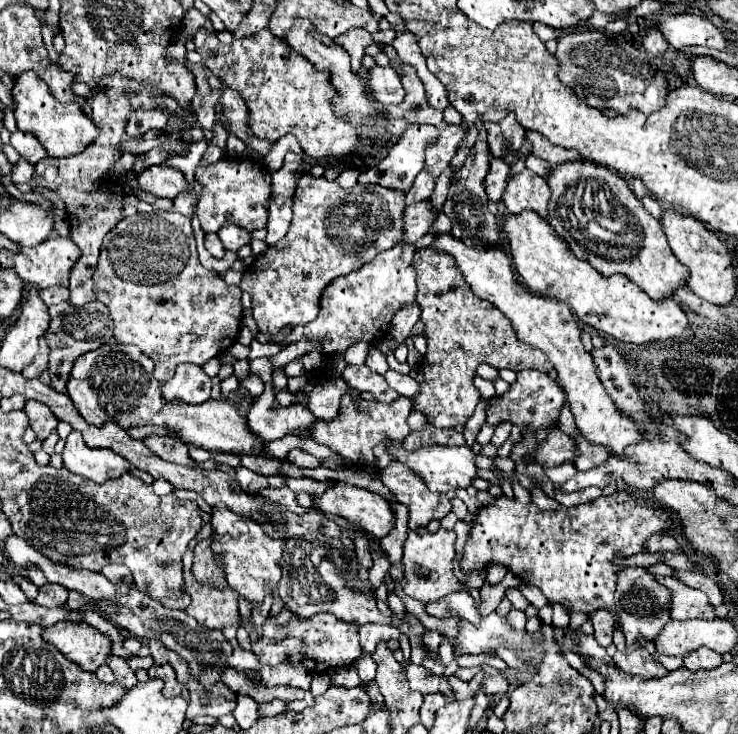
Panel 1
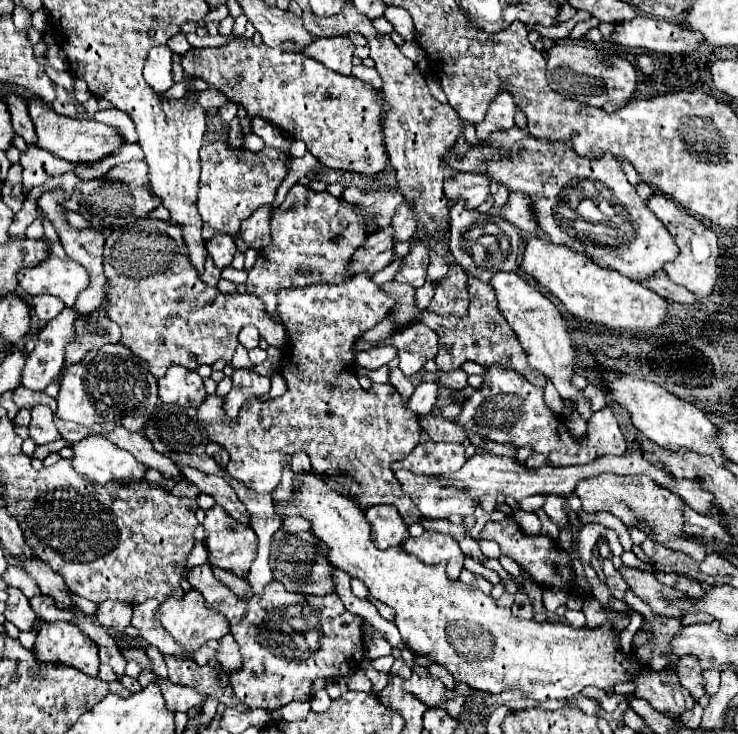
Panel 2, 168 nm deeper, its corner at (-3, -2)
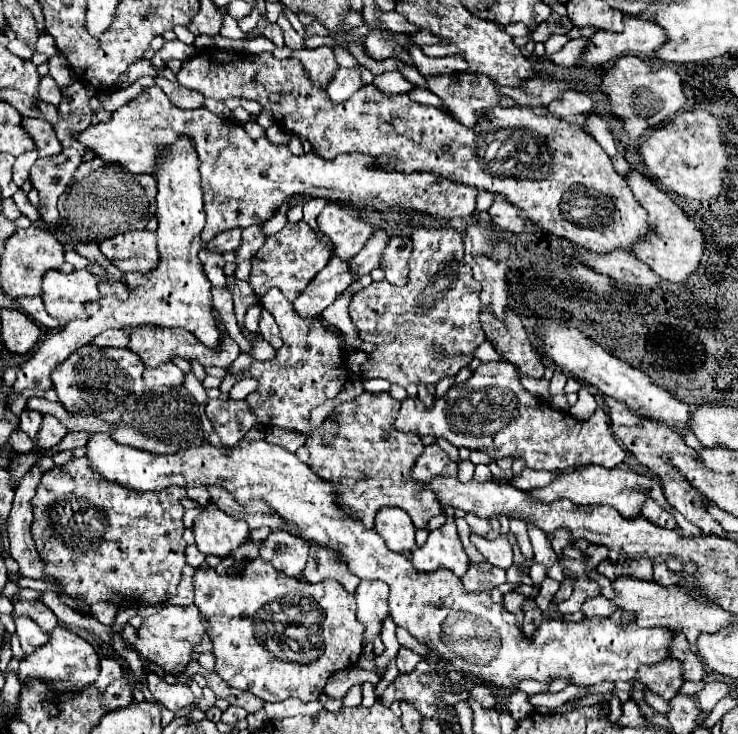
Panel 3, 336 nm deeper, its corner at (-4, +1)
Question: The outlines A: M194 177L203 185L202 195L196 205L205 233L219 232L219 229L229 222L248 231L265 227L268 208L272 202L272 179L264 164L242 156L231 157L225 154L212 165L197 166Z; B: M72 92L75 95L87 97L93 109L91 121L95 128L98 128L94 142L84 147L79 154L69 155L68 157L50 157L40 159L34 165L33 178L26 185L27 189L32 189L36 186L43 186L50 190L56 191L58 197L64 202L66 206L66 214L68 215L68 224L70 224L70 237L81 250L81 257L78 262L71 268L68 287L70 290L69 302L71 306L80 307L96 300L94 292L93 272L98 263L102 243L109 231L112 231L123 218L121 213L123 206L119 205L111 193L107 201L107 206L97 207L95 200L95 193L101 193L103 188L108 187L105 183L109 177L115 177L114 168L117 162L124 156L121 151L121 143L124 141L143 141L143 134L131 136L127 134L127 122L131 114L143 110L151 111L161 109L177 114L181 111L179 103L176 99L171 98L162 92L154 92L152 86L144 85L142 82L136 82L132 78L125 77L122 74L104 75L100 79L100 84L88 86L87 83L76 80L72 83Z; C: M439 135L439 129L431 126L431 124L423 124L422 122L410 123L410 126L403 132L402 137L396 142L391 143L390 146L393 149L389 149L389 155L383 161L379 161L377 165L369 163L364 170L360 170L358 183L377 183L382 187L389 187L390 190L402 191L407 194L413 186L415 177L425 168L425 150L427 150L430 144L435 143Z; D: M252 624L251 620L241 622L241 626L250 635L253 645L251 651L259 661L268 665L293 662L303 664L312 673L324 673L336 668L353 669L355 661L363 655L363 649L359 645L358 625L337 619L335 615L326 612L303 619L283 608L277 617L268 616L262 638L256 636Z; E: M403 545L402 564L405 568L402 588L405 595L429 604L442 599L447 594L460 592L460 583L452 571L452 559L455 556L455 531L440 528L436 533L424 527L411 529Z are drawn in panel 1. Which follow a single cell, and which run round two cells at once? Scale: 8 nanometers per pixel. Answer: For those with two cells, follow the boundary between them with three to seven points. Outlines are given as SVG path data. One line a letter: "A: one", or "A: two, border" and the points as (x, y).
A: one
B: one
C: one
D: one
E: one

